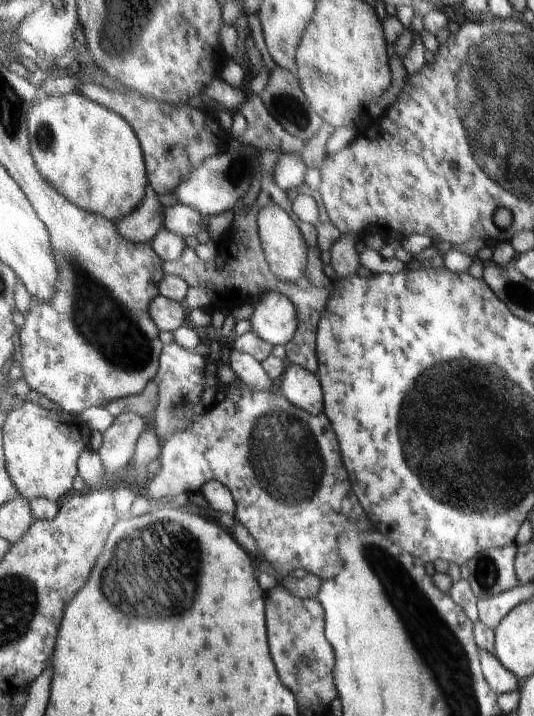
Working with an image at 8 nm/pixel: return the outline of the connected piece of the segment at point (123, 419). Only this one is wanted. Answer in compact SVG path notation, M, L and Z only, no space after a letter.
M124 412L102 432L102 446L98 456L108 472L116 472L132 461L136 442L148 425L148 418L135 412Z

